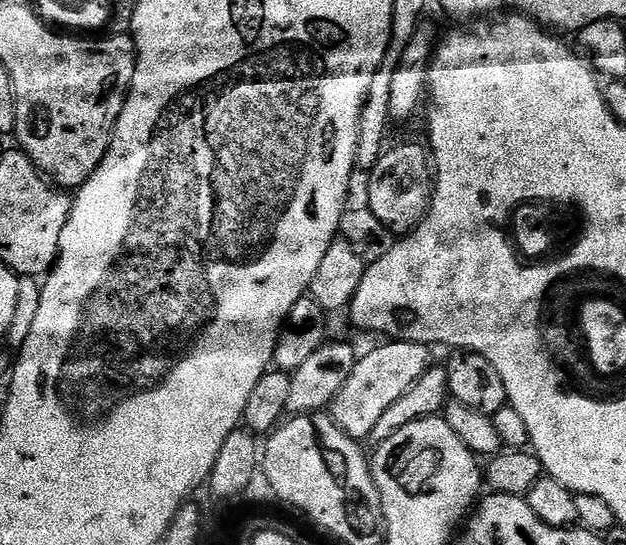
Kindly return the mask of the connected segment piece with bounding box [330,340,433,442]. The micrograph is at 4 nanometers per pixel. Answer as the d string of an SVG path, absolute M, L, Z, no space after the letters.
M392 340L380 344L373 352L368 352L359 357L350 374L346 378L346 386L338 390L338 394L330 405L330 415L332 421L339 426L342 431L353 440L363 441L374 430L378 418L422 378L424 371L433 363L429 345L406 342L405 340Z

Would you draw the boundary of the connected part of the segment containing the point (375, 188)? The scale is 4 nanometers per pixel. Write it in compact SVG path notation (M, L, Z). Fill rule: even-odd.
M423 143L400 144L397 148L389 147L379 158L375 166L367 173L368 200L366 207L378 217L392 232L407 234L419 226L420 221L428 214L428 207L432 204L434 191L434 168L430 163L430 152Z

